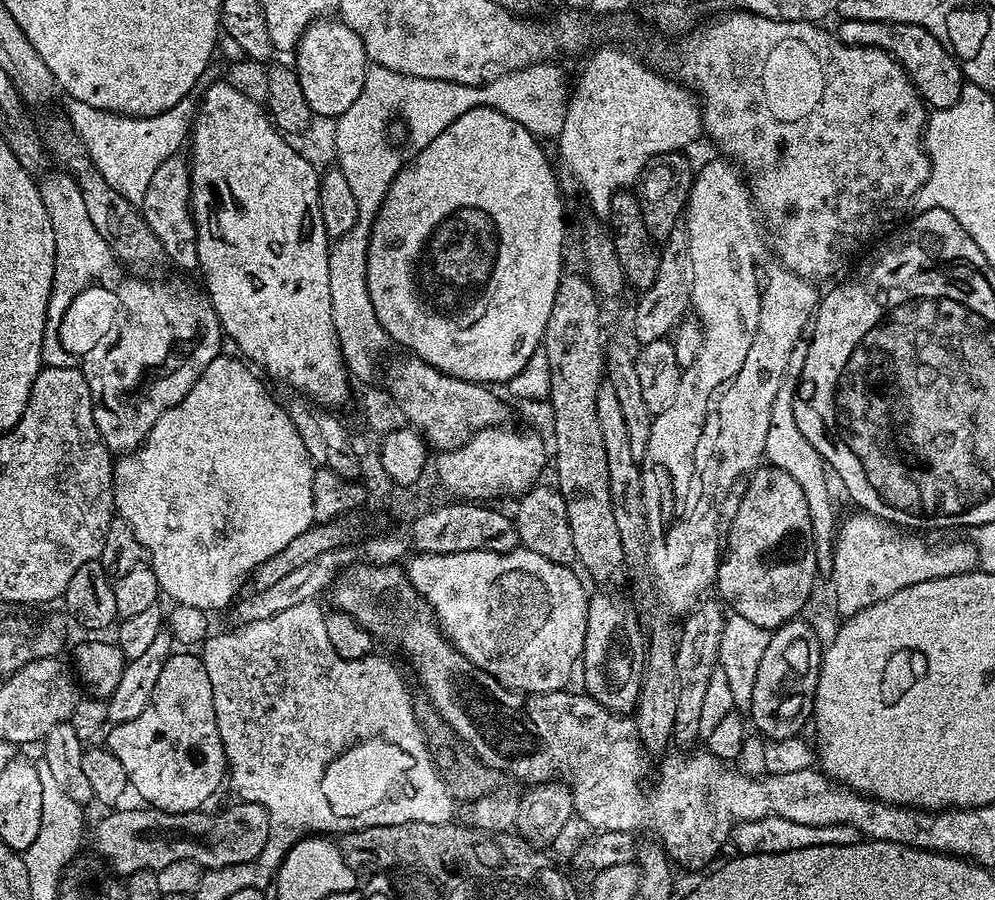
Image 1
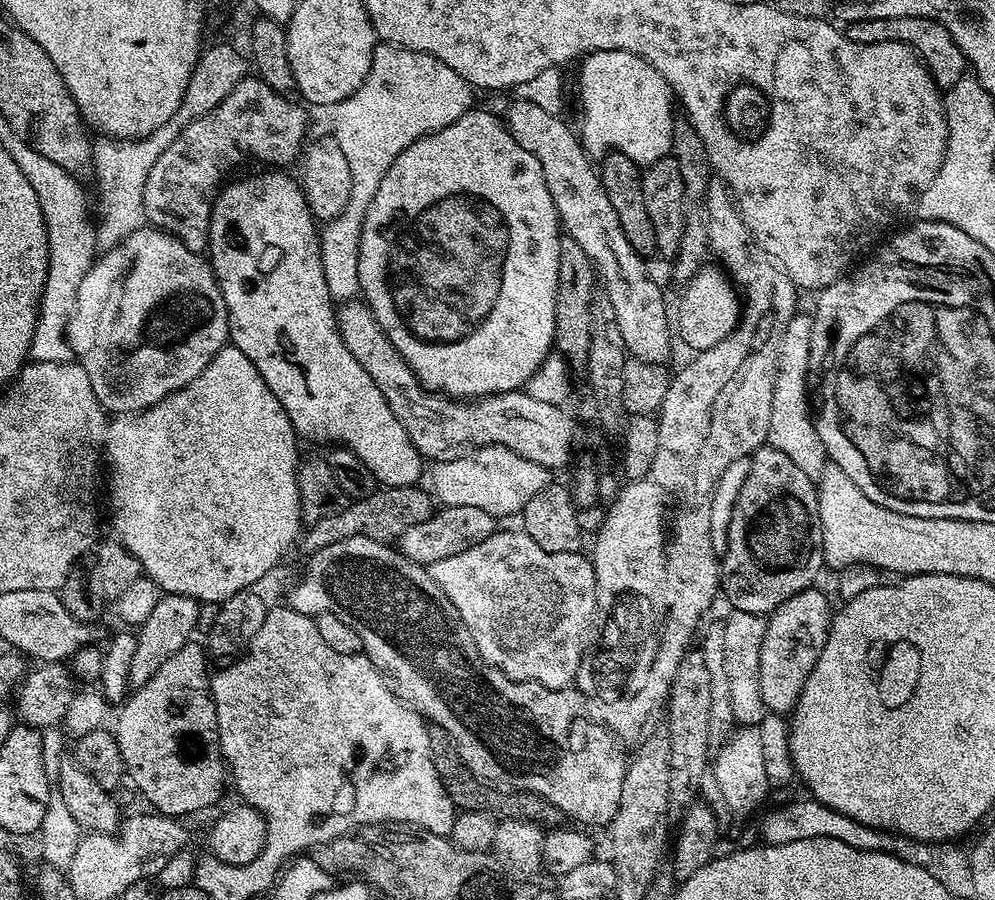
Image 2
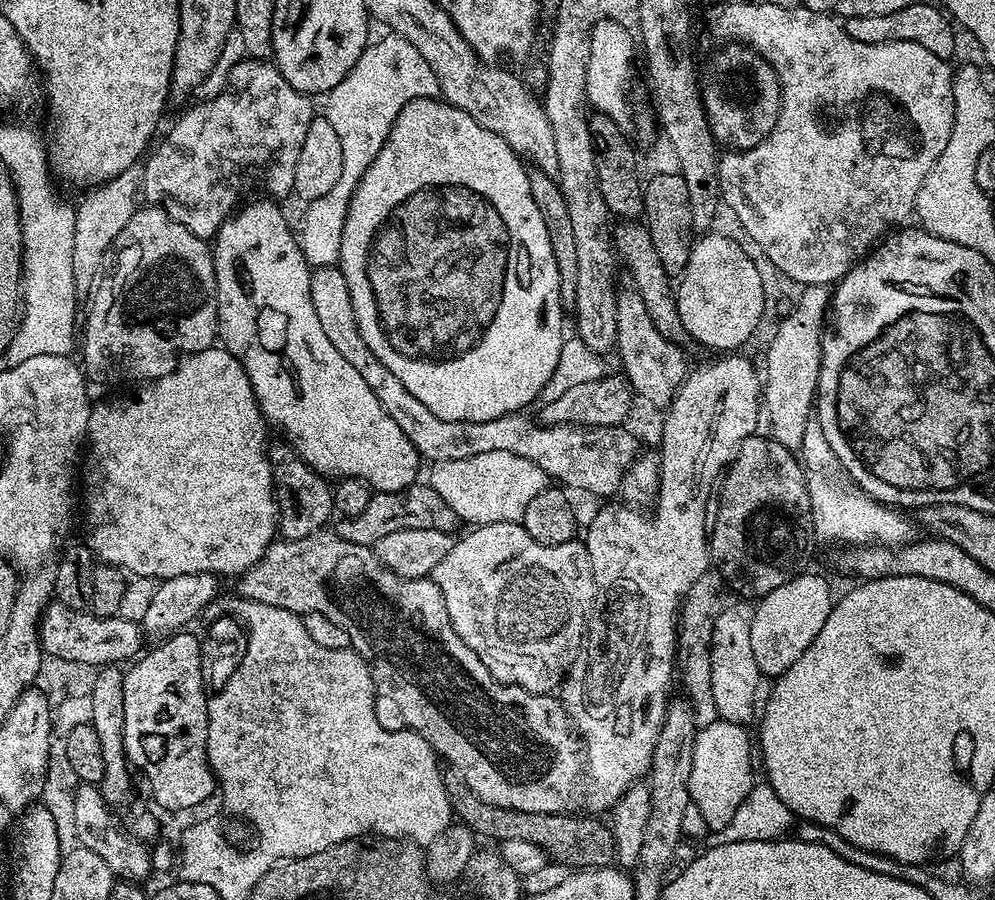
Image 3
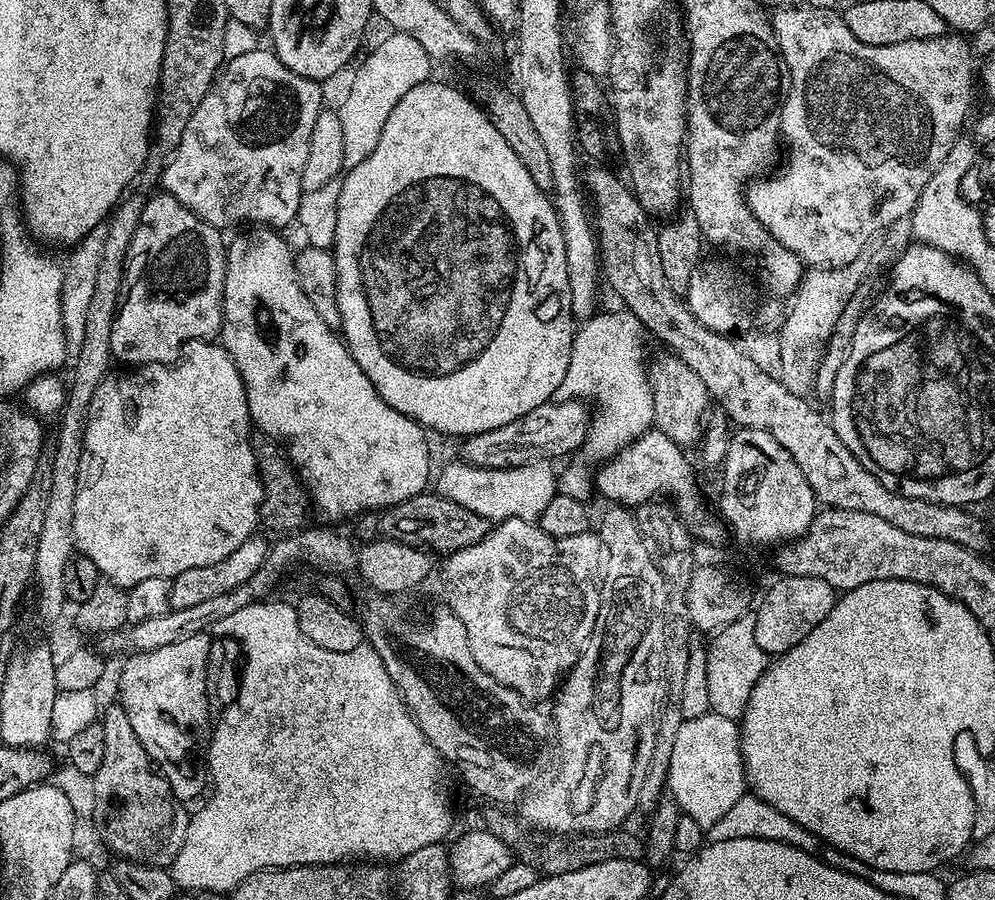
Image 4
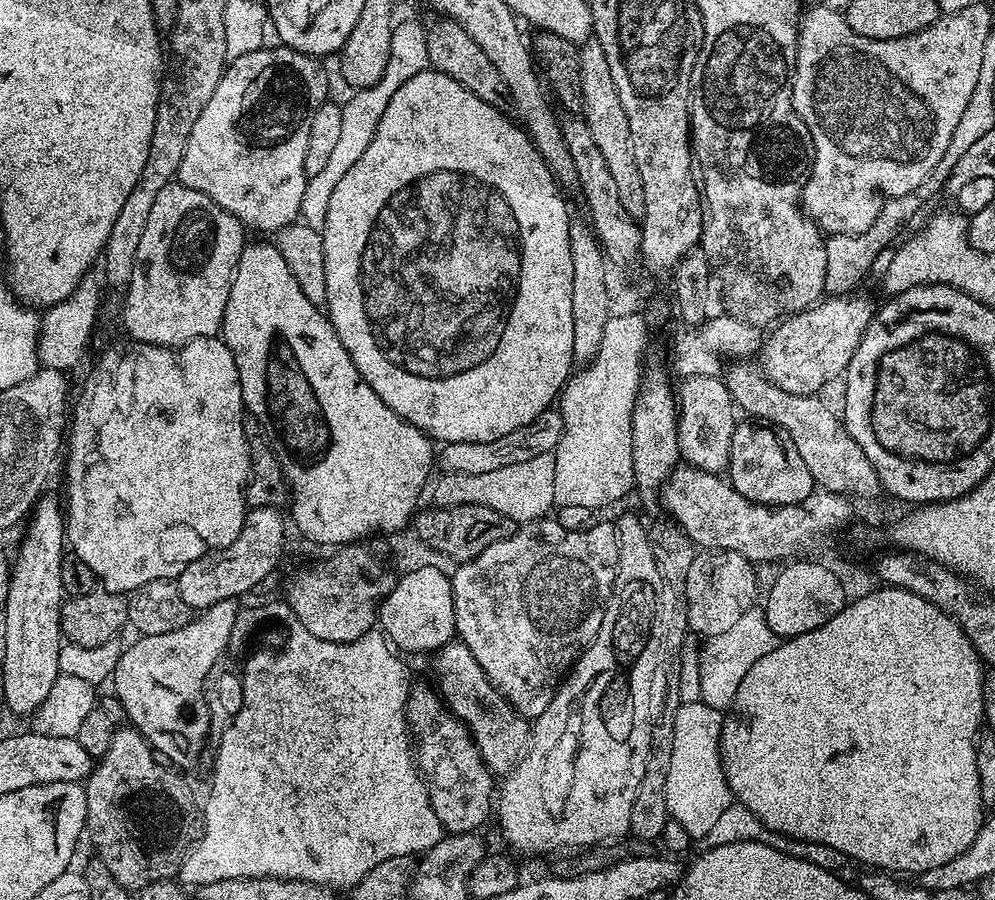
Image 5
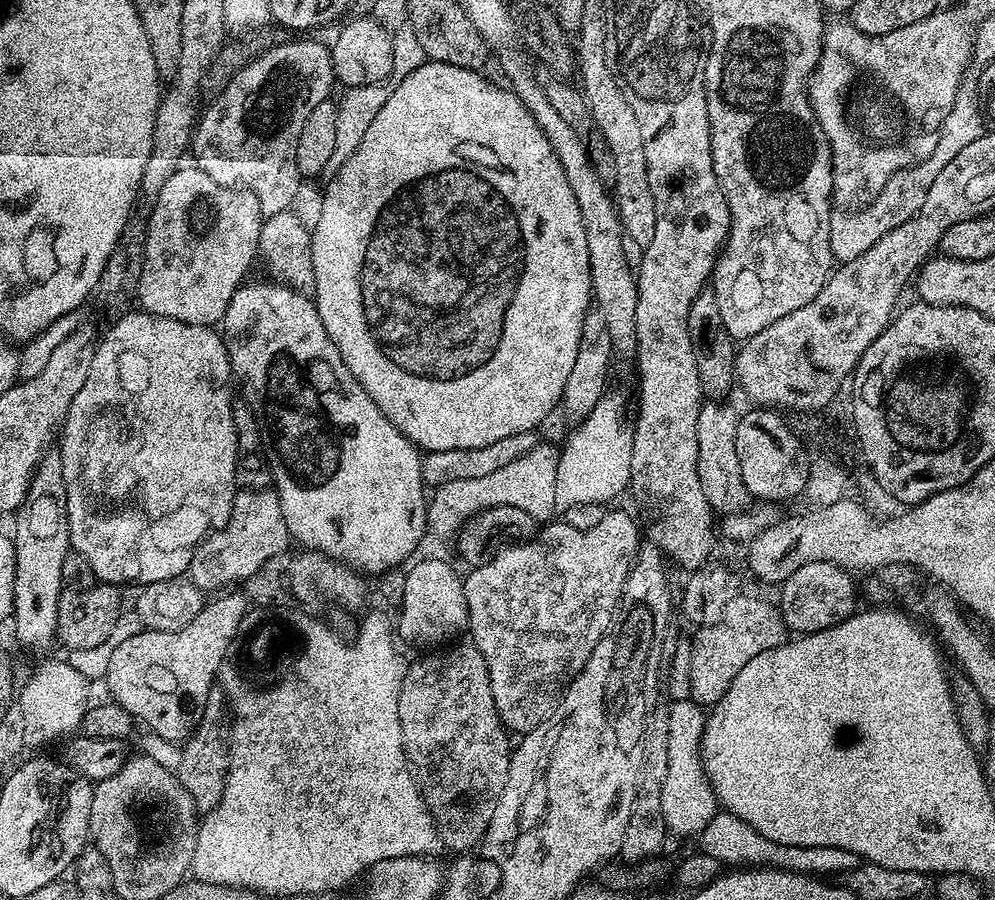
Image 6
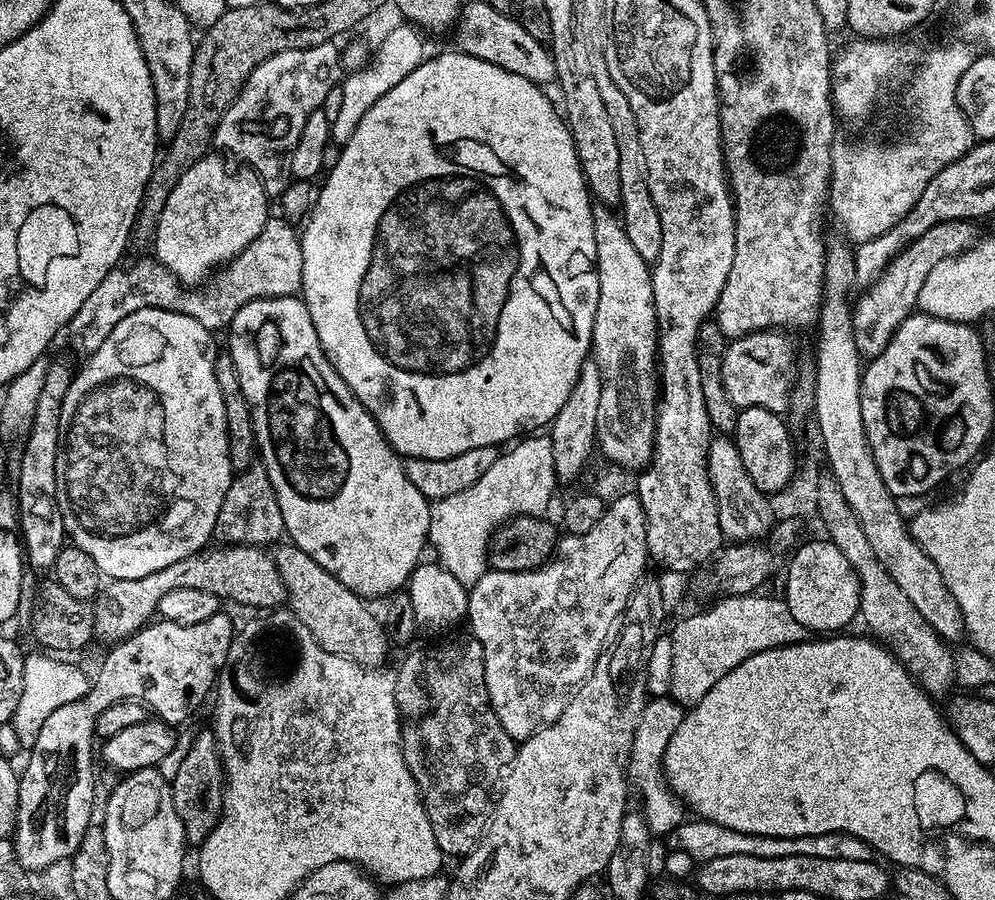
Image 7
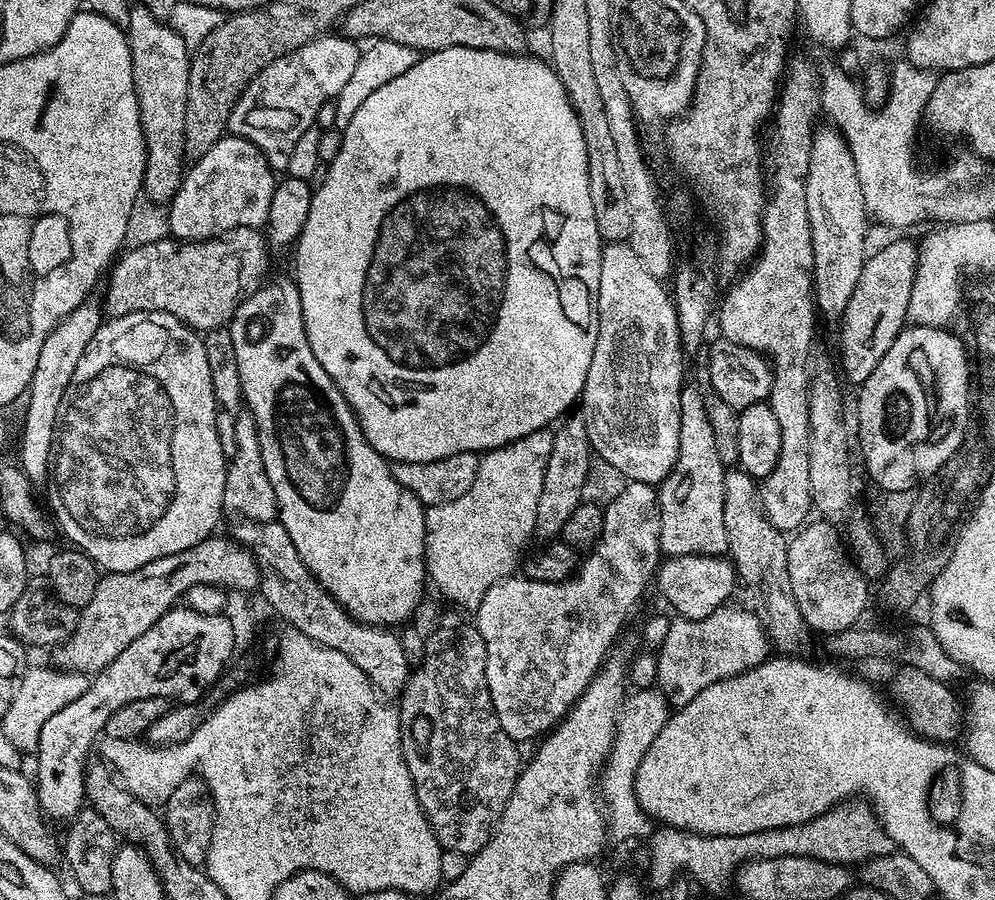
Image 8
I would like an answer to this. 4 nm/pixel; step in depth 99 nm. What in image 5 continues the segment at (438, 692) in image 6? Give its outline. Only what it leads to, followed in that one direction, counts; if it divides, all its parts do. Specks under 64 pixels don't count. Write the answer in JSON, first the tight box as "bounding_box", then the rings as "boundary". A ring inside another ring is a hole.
{"bounding_box":[404,683,494,833],"boundary":[[[431,683],[420,684],[408,694],[408,704],[404,713],[408,719],[408,731],[414,737],[414,759],[424,784],[428,788],[430,806],[434,806],[434,814],[438,814],[438,822],[444,827],[445,833],[475,833],[494,812],[494,774],[480,757],[480,751],[468,735],[468,729],[448,711],[437,689]]]}

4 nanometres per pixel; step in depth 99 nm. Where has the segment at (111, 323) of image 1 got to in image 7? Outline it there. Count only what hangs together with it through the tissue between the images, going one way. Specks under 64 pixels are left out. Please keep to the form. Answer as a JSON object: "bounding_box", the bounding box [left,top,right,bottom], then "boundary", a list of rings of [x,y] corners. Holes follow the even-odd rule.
{"bounding_box":[154,154,270,286],"boundary":[[[209,154],[194,162],[194,166],[190,166],[190,170],[178,178],[178,186],[174,186],[170,198],[166,198],[166,206],[162,206],[162,214],[156,223],[154,259],[185,286],[203,285],[217,269],[246,250],[246,246],[250,246],[250,242],[262,234],[262,226],[266,226],[270,219],[270,197],[264,188],[264,181],[251,170],[235,172],[234,169],[227,168],[223,159],[225,160],[223,155]]]}

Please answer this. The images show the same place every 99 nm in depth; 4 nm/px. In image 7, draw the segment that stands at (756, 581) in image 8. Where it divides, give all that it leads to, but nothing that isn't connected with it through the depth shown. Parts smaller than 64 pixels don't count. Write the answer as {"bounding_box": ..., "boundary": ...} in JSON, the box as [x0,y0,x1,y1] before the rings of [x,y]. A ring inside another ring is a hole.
{"bounding_box":[708,434,777,542],"boundary":[[[720,434],[710,442],[708,451],[708,473],[710,484],[718,502],[718,526],[728,542],[760,542],[771,533],[777,518],[771,512],[769,497],[746,474],[742,454],[738,454],[735,439]]]}

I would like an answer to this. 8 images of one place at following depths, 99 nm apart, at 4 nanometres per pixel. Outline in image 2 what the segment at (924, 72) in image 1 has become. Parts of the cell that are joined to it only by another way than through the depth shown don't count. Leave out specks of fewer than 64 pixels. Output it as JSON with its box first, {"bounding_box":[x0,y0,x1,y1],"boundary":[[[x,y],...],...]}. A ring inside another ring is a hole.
{"bounding_box":[846,16,966,90],"boundary":[[[921,16],[859,20],[853,24],[848,24],[846,31],[848,37],[854,42],[862,42],[863,44],[877,44],[880,40],[897,40],[903,44],[908,44],[923,60],[925,66],[932,71],[932,76],[935,77],[936,84],[941,90],[952,88],[954,82],[958,82],[966,74],[964,51],[954,42],[950,30],[946,30],[946,26],[942,26],[939,20],[927,20]]]}

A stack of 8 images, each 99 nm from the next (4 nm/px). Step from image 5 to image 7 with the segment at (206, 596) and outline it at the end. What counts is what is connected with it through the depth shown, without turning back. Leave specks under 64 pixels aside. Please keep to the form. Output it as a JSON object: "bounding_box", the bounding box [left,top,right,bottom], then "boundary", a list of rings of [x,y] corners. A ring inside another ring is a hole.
{"bounding_box":[215,462,284,546],"boundary":[[[253,462],[244,472],[232,477],[230,490],[226,490],[226,498],[222,498],[222,510],[218,510],[215,539],[224,546],[272,546],[284,535],[282,510],[278,510],[278,498],[274,494],[270,474],[266,474],[263,463]]]}

